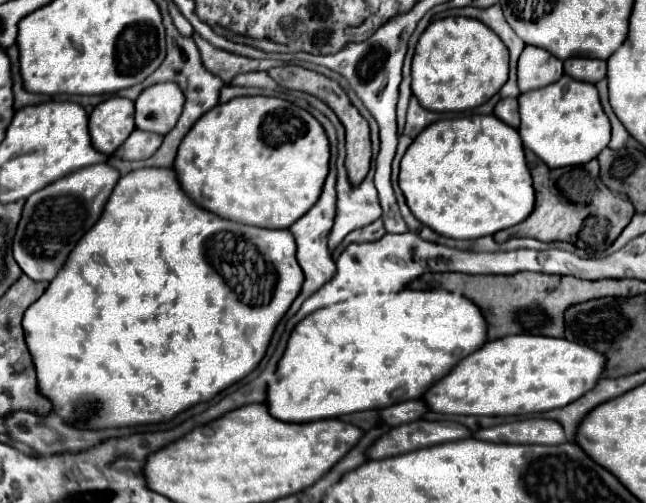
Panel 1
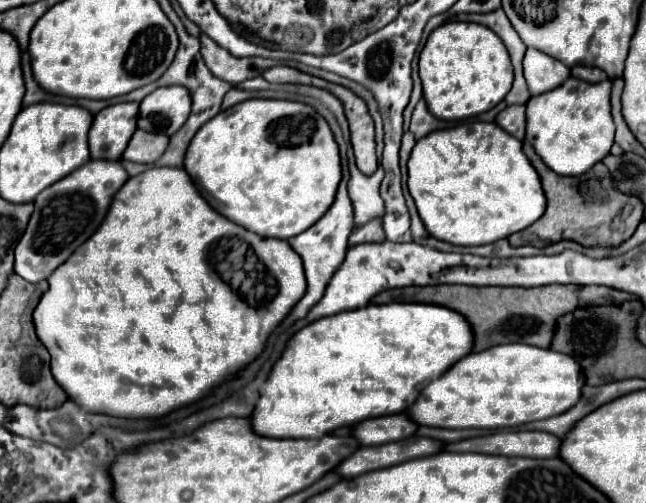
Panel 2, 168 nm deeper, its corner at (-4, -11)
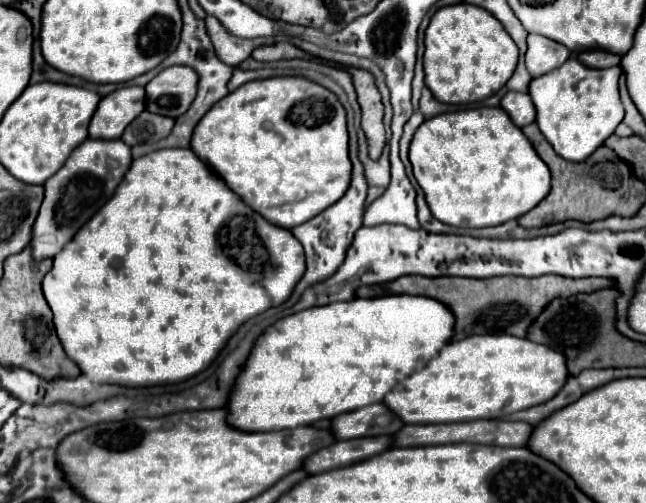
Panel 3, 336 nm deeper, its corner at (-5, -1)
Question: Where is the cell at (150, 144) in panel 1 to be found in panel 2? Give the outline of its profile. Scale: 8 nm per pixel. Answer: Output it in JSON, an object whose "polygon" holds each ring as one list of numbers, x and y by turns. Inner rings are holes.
{"polygon":[[137,130,131,136,121,158,131,160,131,162,141,162,141,164,153,164,167,150,167,144,169,144,167,136]]}

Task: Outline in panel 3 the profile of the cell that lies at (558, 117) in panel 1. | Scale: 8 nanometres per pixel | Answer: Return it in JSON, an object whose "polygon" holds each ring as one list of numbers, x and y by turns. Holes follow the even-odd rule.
{"polygon":[[570,58,560,66,560,70,552,70,552,74,544,74,530,82,530,96,536,106,536,124,558,156,570,162,582,162,614,134,616,126,624,118,618,78,620,66,592,70]]}

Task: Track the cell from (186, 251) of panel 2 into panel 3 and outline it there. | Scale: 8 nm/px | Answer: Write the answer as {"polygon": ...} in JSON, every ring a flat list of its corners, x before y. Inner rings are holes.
{"polygon":[[166,148,136,158,132,162,128,174,122,178,120,186,116,188,116,194,110,198,108,204,104,204,104,210,100,210,100,214,94,214,92,222,88,222,88,226,84,226,84,230,76,234,70,246,64,248,54,258,52,270,44,276,42,290,54,314,52,322,62,342,62,348,66,350,68,358,76,362,80,372,90,376,92,382,96,384,120,384,128,388,140,388,140,386,178,384,206,370,212,364,212,360,220,354,224,344,236,334,236,330,248,318,258,316,260,312,286,302,296,282,302,278,302,274,304,274,304,250,300,242,296,242,290,230,274,226,266,222,260,214,252,212,236,194,228,190,224,180,220,180,190,148,188,150]]}

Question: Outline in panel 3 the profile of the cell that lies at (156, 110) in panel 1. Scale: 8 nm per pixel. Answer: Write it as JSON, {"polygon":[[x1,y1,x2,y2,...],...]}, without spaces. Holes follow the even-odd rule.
{"polygon":[[186,66,162,70,146,84,146,110,152,114,178,118,196,96,198,74]]}

